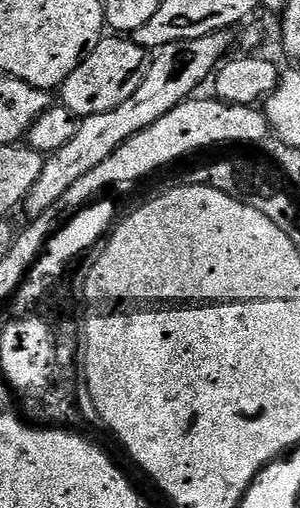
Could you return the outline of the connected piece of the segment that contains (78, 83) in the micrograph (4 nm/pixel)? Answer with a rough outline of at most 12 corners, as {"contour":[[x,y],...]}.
{"contour":[[102,37],[63,81],[60,106],[119,109],[151,69],[146,47]]}

